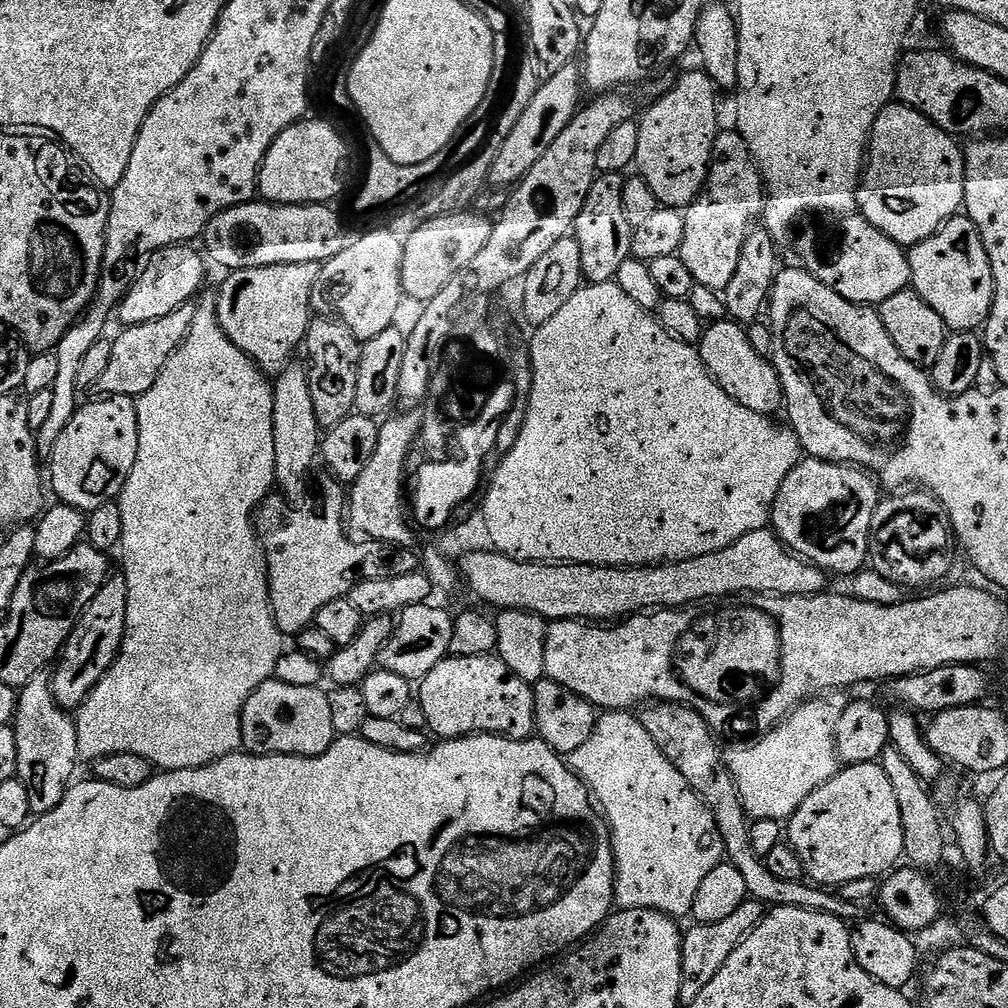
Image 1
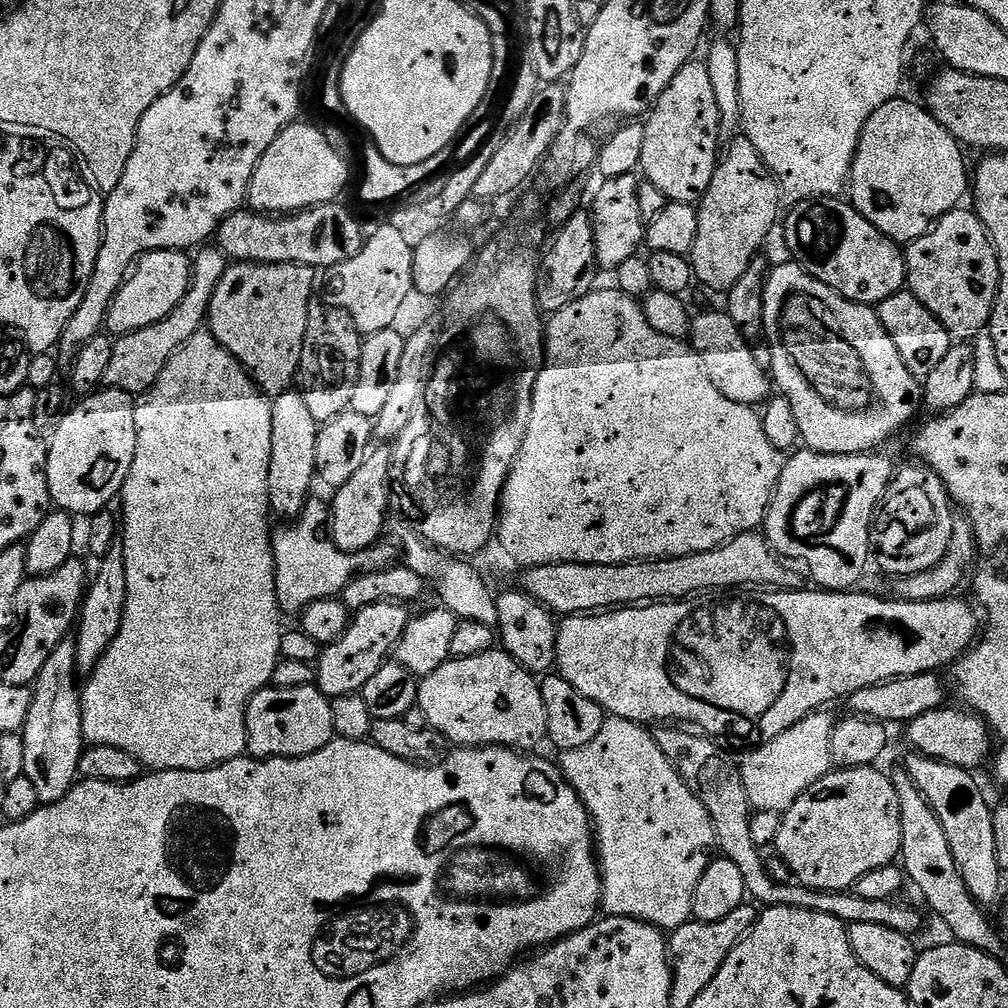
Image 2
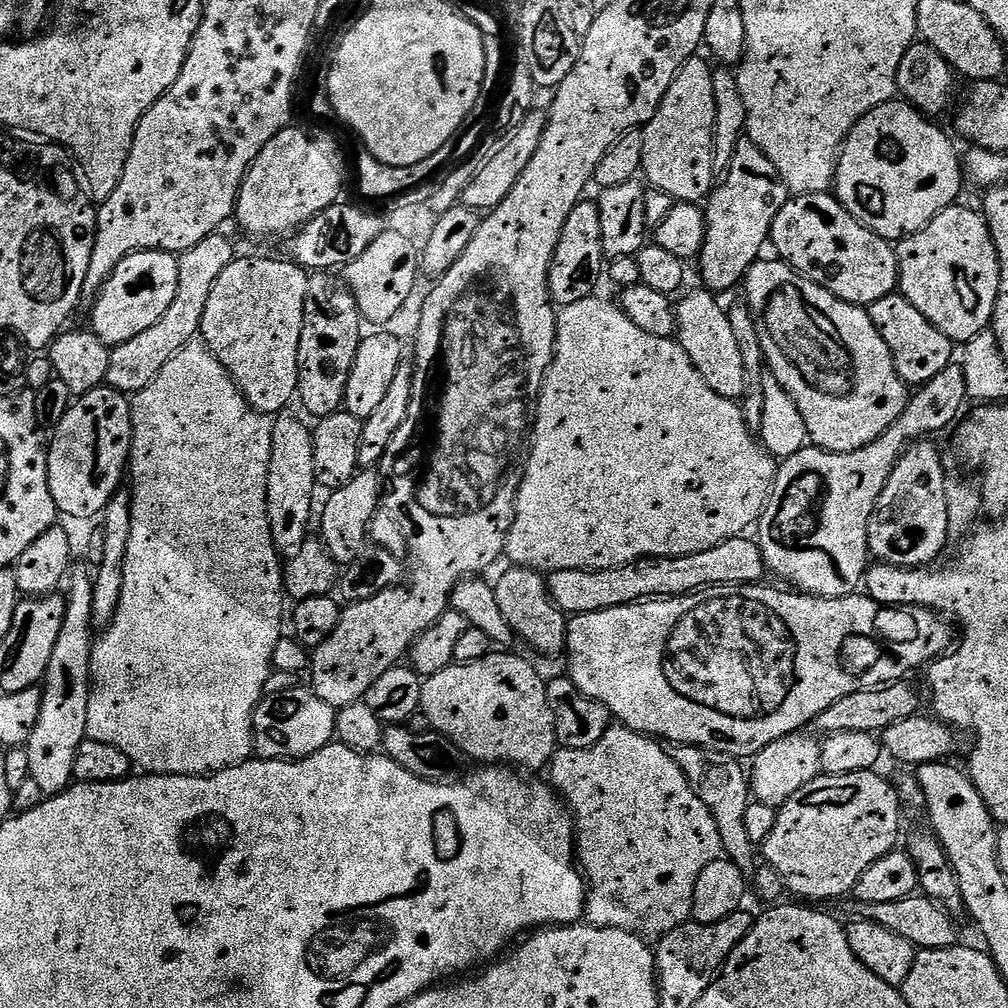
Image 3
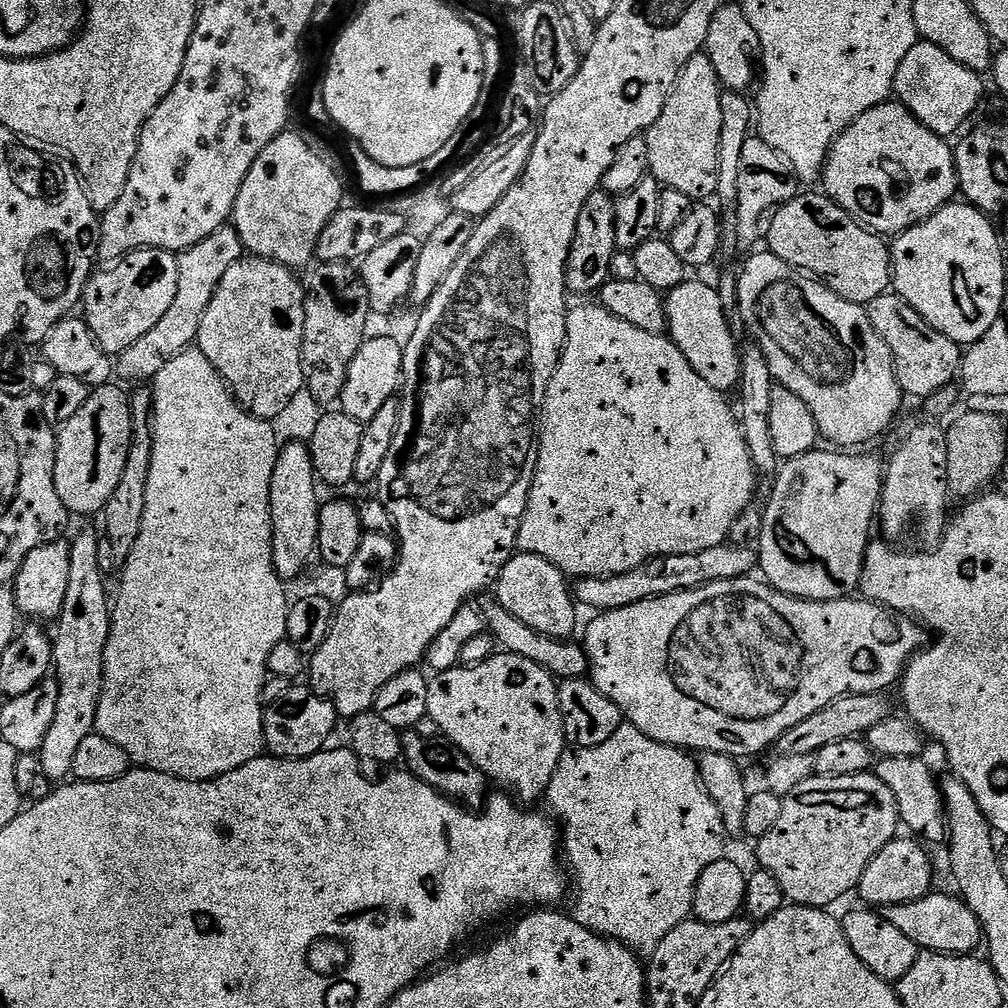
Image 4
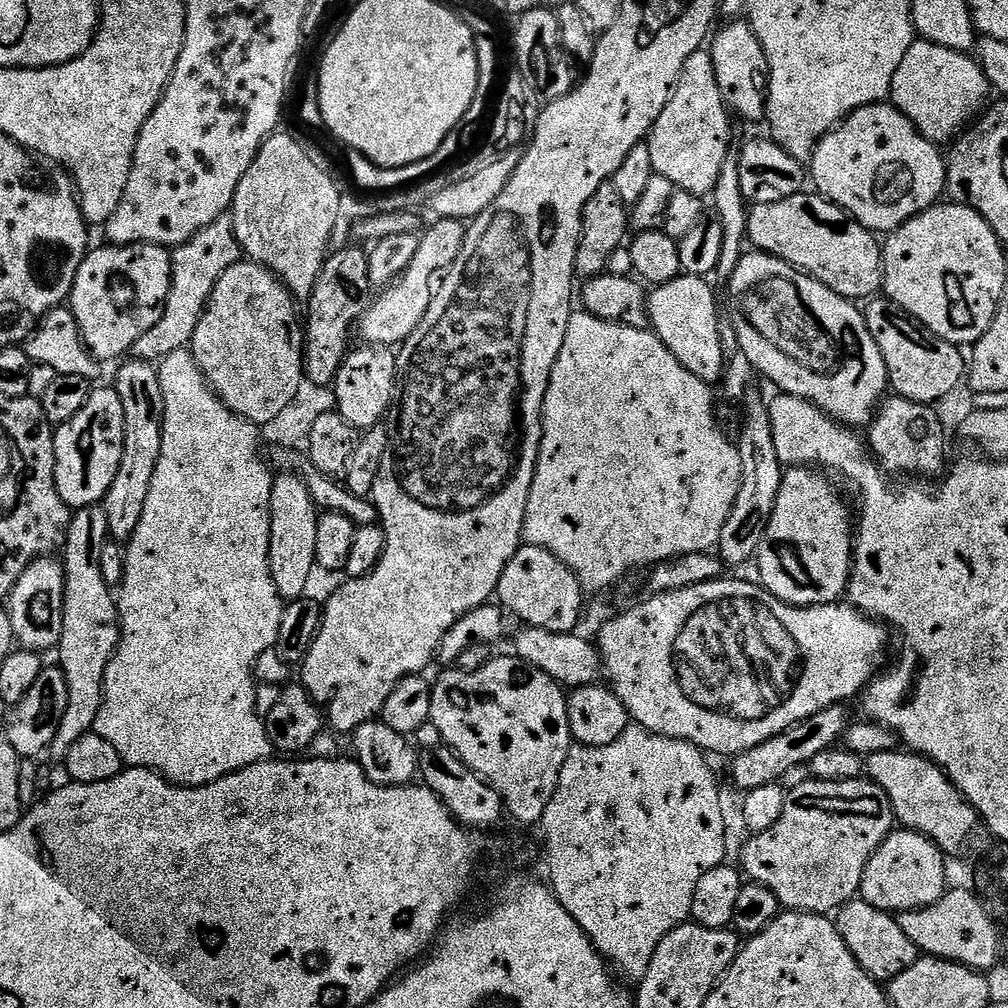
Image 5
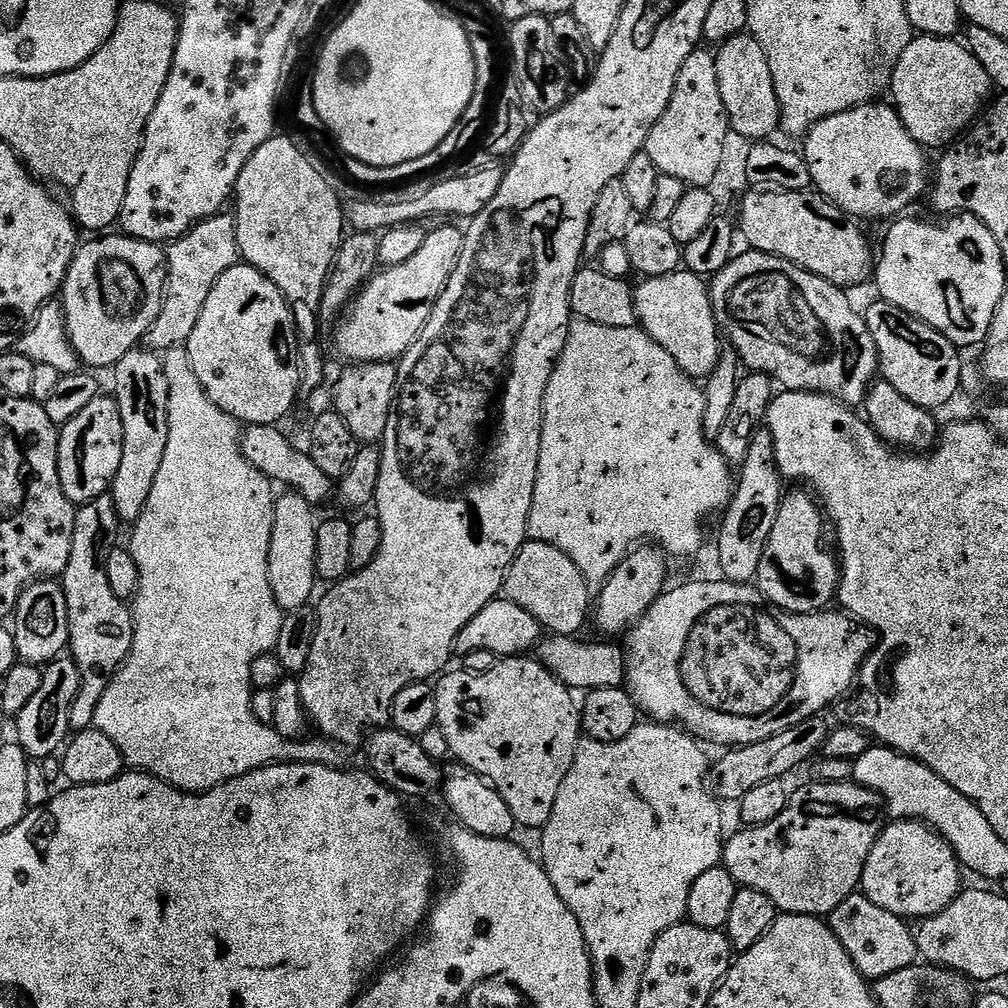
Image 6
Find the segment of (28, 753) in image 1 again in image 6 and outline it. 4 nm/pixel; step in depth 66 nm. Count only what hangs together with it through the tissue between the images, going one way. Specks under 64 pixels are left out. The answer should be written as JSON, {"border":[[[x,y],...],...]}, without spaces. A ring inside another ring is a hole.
{"border":[[[105,494],[94,498],[89,504],[79,505],[74,522],[74,547],[70,549],[70,562],[62,577],[68,611],[67,651],[80,675],[78,698],[70,710],[70,729],[73,733],[87,732],[93,727],[98,702],[102,702],[102,694],[106,694],[112,675],[130,654],[134,638],[132,609],[117,598],[114,590],[110,590],[110,582],[106,578],[106,562],[118,546],[119,540],[116,539],[120,531],[122,525],[111,495]]]}

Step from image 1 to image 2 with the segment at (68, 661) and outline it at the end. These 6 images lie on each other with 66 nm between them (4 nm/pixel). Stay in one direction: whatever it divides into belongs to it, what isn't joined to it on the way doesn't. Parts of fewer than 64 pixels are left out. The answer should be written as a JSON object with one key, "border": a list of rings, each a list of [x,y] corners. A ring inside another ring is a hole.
{"border":[[[123,543],[113,544],[112,549],[99,561],[99,564],[100,569],[94,572],[86,589],[84,603],[78,617],[78,627],[74,632],[76,671],[80,674],[91,674],[96,668],[96,663],[106,654],[110,642],[114,642],[122,626],[122,614],[126,606],[126,566]]]}

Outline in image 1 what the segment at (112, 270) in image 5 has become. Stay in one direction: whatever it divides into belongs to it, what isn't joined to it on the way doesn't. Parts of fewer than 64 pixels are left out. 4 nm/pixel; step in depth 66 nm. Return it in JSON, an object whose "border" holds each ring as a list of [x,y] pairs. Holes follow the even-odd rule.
{"border":[[[173,246],[151,253],[146,260],[148,265],[139,269],[140,277],[137,280],[135,277],[134,283],[128,289],[128,295],[118,305],[118,320],[120,316],[121,325],[141,324],[154,318],[166,318],[166,314],[189,303],[204,284],[206,260],[199,251],[197,252],[192,246]]]}

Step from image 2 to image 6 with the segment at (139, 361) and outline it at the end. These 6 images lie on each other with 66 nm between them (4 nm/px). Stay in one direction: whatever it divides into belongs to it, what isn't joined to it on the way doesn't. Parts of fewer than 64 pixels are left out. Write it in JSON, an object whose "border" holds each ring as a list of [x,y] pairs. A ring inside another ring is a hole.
{"border":[[[235,215],[211,216],[201,224],[194,225],[186,235],[167,245],[166,255],[168,285],[164,288],[162,310],[158,318],[154,318],[142,341],[147,351],[157,354],[187,345],[190,334],[194,334],[194,326],[198,326],[202,306],[206,306],[206,298],[210,298],[210,290],[214,290],[214,282],[218,282],[218,278],[222,278],[222,274],[226,274],[226,270],[241,259]]]}

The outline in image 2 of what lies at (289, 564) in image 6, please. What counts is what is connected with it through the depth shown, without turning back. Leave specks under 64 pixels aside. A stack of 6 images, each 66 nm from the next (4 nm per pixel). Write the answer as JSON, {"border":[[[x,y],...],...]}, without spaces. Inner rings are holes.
{"border":[[[289,390],[272,400],[272,445],[270,446],[270,512],[273,517],[281,516],[281,521],[291,522],[301,516],[308,504],[312,484],[316,480],[314,446],[318,446],[318,425],[306,407],[306,398],[299,390]]]}

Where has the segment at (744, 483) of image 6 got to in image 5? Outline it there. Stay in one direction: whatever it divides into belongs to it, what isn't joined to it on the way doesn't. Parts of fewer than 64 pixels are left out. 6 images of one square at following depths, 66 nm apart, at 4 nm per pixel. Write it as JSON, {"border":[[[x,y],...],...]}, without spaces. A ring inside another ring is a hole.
{"border":[[[751,396],[746,400],[748,413],[744,416],[740,440],[738,436],[744,478],[734,502],[734,510],[730,510],[730,518],[726,518],[726,526],[718,545],[718,555],[725,565],[744,564],[751,556],[753,559],[759,553],[760,544],[768,534],[768,523],[774,514],[774,504],[778,502],[778,490],[786,471],[785,465],[778,458],[778,450],[774,447],[774,426],[769,405],[763,404],[758,397]]]}

